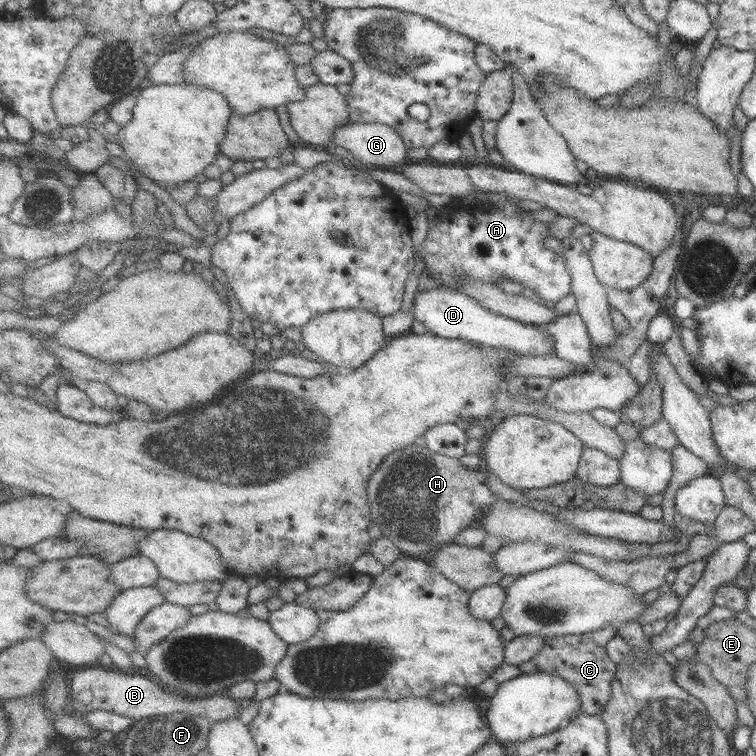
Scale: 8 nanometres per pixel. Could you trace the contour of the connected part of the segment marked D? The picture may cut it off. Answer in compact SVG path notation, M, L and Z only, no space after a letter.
M447 286L422 290L414 300L415 318L429 331L442 337L470 340L486 347L506 348L527 355L555 353L556 340L548 330L541 330L537 324L525 324L491 312L467 293Z

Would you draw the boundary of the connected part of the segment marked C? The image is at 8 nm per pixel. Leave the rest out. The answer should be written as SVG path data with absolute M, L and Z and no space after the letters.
M590 633L580 635L556 635L552 639L545 638L543 648L535 656L519 666L522 674L535 674L537 672L546 672L547 674L556 674L568 680L579 693L580 707L578 714L598 714L598 712L607 704L609 695L612 694L611 682L615 678L617 664L608 656L608 648L601 647L597 640L593 640Z

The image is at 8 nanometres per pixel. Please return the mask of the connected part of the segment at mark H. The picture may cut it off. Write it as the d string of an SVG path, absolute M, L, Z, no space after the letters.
M415 445L408 446L389 455L369 482L368 498L373 522L382 531L382 536L391 540L402 554L423 558L438 548L453 544L453 540L457 540L461 532L478 525L485 512L501 500L491 492L488 482L487 473L467 468L461 459L437 454L431 449Z

